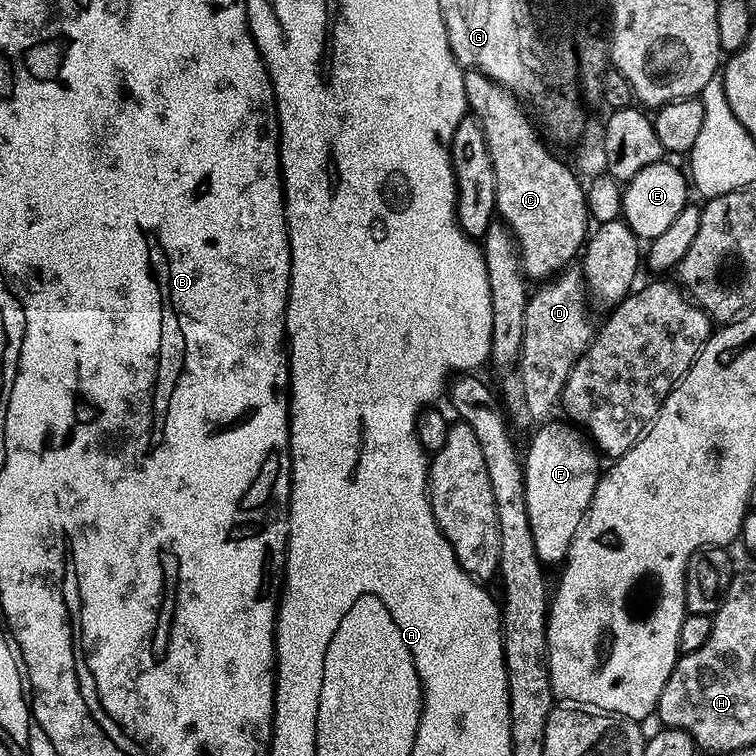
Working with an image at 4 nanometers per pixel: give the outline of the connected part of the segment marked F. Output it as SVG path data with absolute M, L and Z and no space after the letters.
M563 423L542 425L528 444L528 457L525 455L522 460L534 547L540 561L548 566L559 565L568 555L568 547L584 521L598 479L593 445L571 423Z

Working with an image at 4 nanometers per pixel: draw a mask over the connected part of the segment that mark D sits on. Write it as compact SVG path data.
M565 270L555 278L549 279L547 283L531 293L528 298L528 305L526 306L526 330L523 331L522 350L520 351L520 359L518 361L518 369L520 368L520 396L524 399L524 408L532 416L544 416L552 407L557 407L560 404L560 396L564 393L566 382L570 378L570 372L574 370L574 366L582 358L582 354L592 345L592 337L594 335L594 324L592 328L592 316L588 313L590 309L590 297L584 286L583 275L579 271Z

